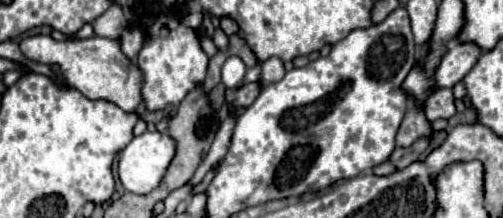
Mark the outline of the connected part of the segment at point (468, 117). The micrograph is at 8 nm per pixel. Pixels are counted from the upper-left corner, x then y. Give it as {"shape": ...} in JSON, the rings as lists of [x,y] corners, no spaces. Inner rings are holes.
{"shape":[[[468,107],[464,113],[456,113],[454,117],[450,117],[450,127],[456,127],[458,123],[476,123],[476,121],[478,121],[476,109]]]}

